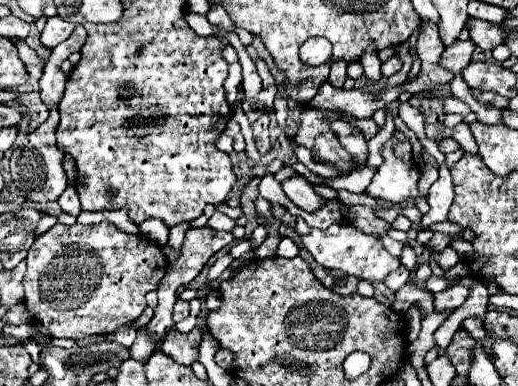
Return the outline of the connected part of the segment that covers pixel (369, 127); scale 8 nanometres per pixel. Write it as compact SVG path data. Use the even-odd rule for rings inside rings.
M341 116L341 118L353 120L353 124L357 124L357 126L361 128L361 132L365 134L365 138L367 138L367 140L371 140L371 138L379 132L379 128L377 128L377 124L375 124L373 120L355 120L355 118L351 118L351 116Z

